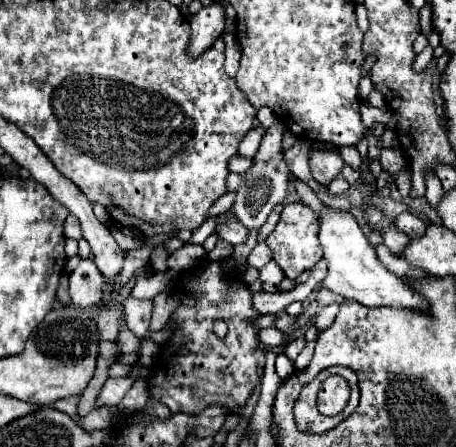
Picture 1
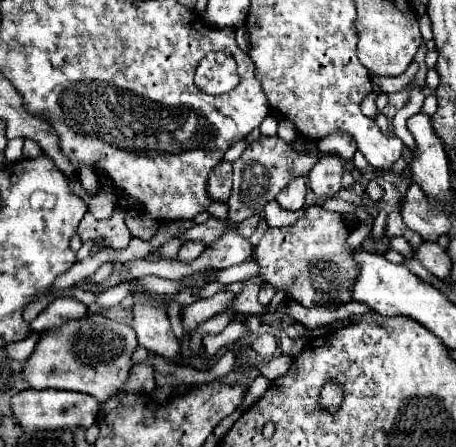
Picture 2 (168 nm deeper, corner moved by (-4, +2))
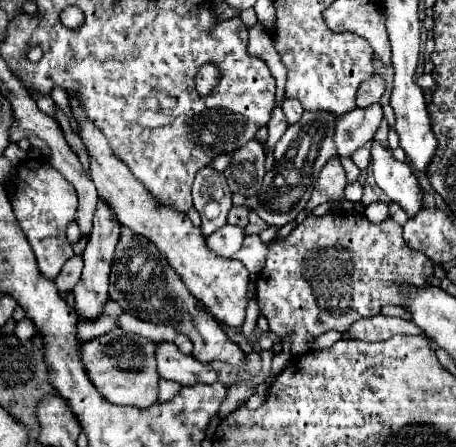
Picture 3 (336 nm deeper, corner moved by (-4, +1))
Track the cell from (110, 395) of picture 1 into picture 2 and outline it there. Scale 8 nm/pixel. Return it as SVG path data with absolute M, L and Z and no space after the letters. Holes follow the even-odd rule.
M26 389L22 393L16 393L12 397L12 413L18 421L18 425L26 431L36 431L36 429L70 429L74 431L76 427L90 427L96 419L100 403L86 393L74 393L74 391L54 391L54 389L44 389L44 391L34 391Z

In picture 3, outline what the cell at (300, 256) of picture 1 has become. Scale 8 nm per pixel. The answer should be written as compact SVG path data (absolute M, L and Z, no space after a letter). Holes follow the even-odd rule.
M326 214L326 216L306 216L298 226L296 230L286 238L286 240L280 240L280 242L274 242L270 244L270 254L266 258L266 266L264 270L260 272L258 276L258 282L256 282L256 300L258 300L258 306L260 306L260 312L262 316L268 320L270 324L270 330L274 334L278 334L282 340L288 338L290 340L290 352L292 356L304 356L308 352L308 342L314 340L316 336L328 332L328 330L338 330L340 334L344 334L354 322L358 322L360 318L370 318L370 316L376 316L380 312L382 306L386 304L396 304L396 306L404 306L404 300L402 300L402 294L400 294L400 286L402 284L412 284L416 288L424 288L424 286L430 286L430 278L434 276L434 262L430 258L426 258L422 252L416 252L416 250L410 250L402 238L402 226L398 226L392 218L386 218L384 222L380 224L372 224L368 222L368 218L364 214Z

